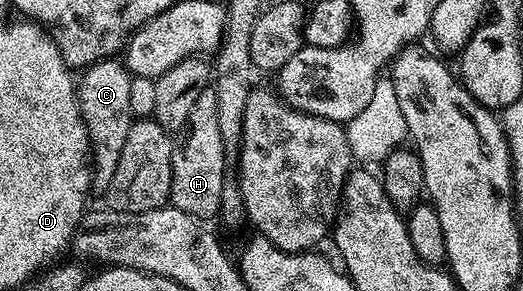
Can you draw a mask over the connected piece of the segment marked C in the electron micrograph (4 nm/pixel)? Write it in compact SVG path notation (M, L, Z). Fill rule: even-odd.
M108 58L88 64L77 80L79 110L91 137L93 188L96 193L99 191L99 194L106 193L113 178L113 170L117 170L117 162L121 162L121 150L125 150L125 138L133 123L129 106L132 75L120 61L119 64L117 61L118 59Z

